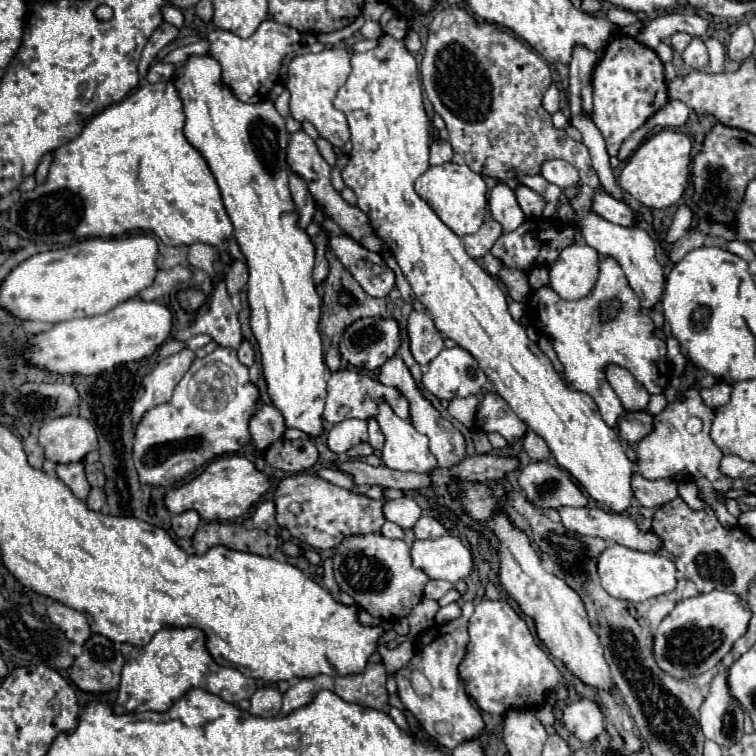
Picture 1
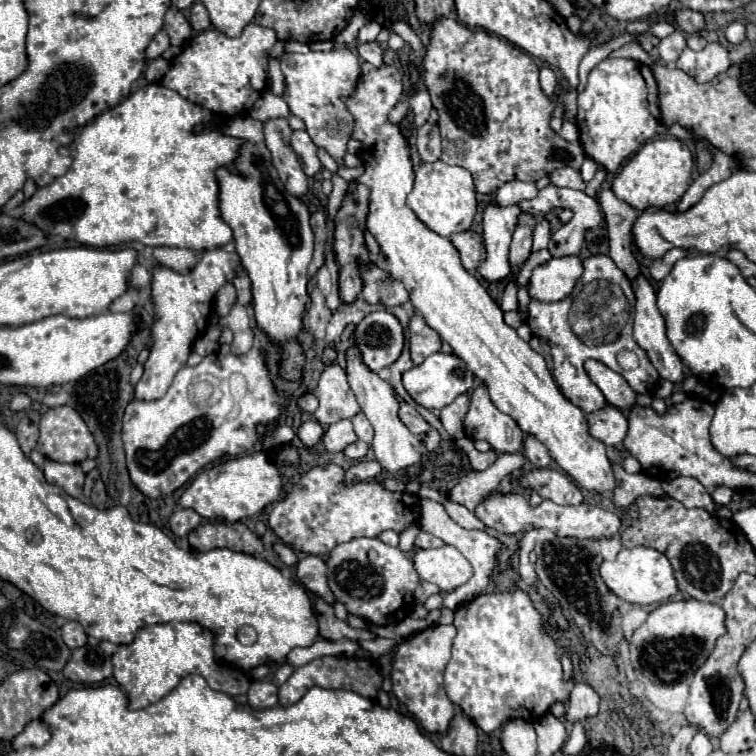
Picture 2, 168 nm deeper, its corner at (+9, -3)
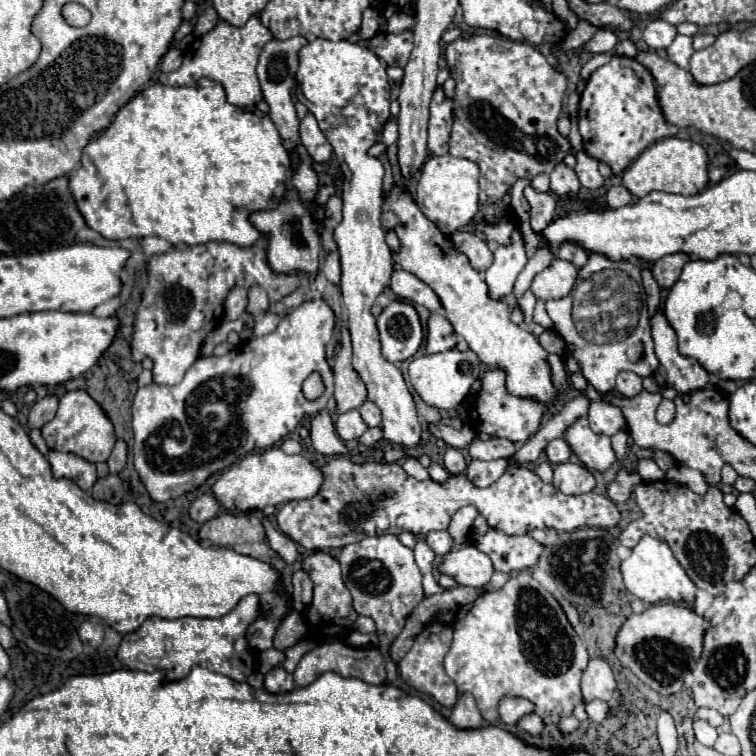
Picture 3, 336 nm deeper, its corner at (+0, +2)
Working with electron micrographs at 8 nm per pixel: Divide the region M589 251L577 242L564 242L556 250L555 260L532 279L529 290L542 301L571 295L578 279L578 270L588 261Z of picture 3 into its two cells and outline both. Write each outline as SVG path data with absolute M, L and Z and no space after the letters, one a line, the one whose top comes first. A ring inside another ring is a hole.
M567 241L558 247L556 256L561 260L569 260L580 269L588 261L589 251L584 250L577 242Z
M556 256L545 270L534 276L529 290L542 301L564 298L571 295L578 279L578 270L569 260Z

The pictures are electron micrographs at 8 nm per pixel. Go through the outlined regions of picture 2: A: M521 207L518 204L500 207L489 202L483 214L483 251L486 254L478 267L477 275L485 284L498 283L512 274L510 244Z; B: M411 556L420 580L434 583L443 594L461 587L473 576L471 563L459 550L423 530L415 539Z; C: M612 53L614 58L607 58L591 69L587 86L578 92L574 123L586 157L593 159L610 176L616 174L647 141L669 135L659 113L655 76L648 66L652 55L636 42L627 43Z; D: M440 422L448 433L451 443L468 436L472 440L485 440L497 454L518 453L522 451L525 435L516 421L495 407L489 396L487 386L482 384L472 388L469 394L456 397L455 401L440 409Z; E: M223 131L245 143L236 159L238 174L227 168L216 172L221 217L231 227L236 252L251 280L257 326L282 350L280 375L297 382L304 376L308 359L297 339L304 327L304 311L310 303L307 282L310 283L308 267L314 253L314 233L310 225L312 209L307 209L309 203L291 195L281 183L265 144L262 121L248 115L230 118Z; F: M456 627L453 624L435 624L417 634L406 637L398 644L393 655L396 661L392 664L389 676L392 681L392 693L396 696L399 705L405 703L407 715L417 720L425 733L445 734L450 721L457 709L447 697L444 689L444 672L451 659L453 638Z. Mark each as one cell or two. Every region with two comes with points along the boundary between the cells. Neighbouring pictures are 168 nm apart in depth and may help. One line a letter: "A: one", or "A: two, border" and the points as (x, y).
A: one
B: two, border (445, 545), (429, 548), (414, 550)
C: two, border (614, 58), (633, 58), (647, 64)
D: two, border (469, 394), (468, 409), (463, 419), (463, 432), (466, 435)
E: one
F: one

